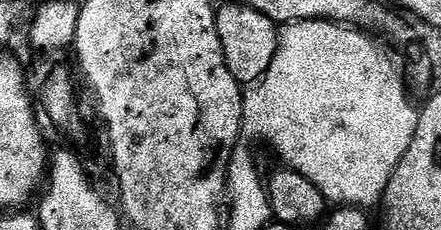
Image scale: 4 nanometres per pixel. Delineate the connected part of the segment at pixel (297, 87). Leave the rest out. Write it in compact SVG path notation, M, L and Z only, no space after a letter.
M314 19L313 21L301 21L300 23L286 24L279 32L279 44L277 53L273 57L273 65L258 83L248 86L243 91L243 130L242 134L251 139L260 139L263 143L268 143L273 150L279 154L279 159L284 168L301 173L323 196L327 198L328 204L342 205L343 207L353 207L356 209L368 209L380 202L387 192L389 181L413 137L417 133L419 124L419 111L411 104L411 99L407 96L407 87L403 84L403 79L399 76L399 71L395 68L395 63L374 43L370 34L364 33L350 25L342 23L328 23L326 19Z

